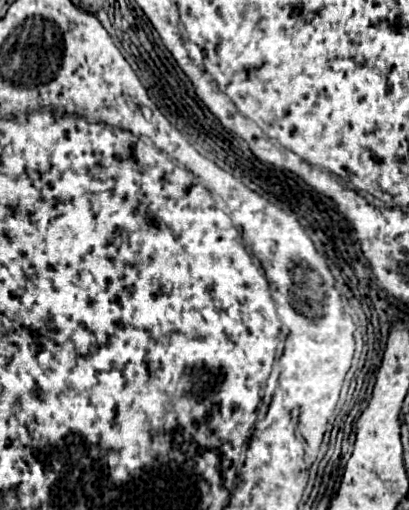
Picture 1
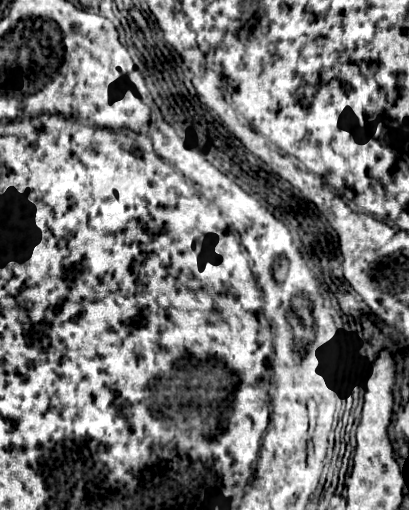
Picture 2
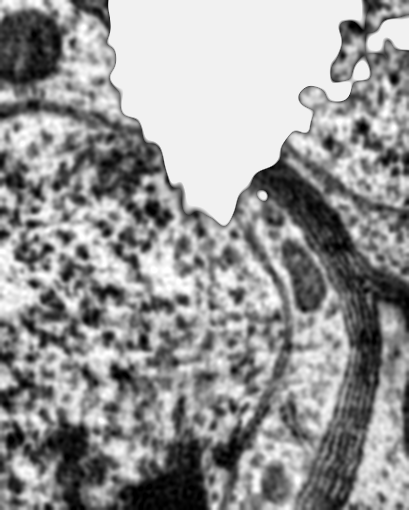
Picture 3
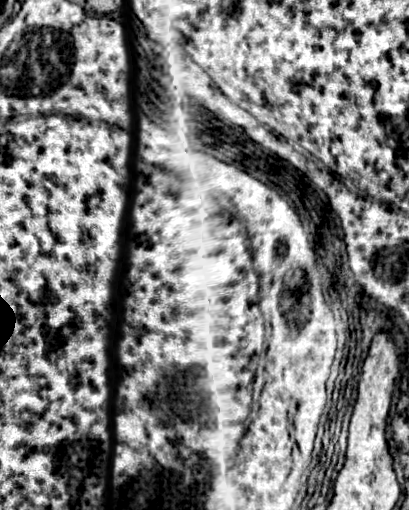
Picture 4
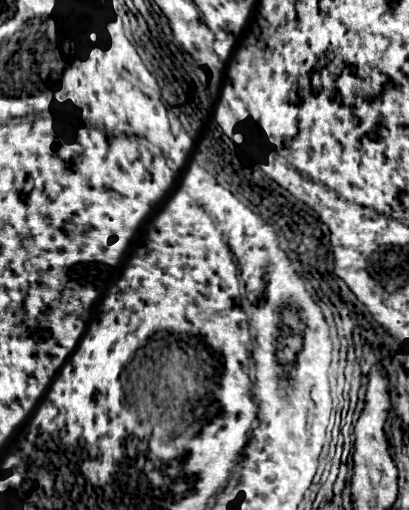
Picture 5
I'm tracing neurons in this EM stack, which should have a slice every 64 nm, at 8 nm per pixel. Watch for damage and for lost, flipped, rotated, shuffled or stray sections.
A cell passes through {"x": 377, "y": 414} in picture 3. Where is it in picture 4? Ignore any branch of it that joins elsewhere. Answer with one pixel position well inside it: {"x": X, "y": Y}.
{"x": 366, "y": 491}

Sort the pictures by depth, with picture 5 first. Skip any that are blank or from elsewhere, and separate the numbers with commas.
5, 2, 4, 1, 3

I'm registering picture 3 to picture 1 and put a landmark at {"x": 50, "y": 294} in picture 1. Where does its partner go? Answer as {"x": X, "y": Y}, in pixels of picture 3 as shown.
{"x": 45, "y": 290}

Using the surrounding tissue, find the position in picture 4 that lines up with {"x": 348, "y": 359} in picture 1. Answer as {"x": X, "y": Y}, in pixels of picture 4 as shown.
{"x": 333, "y": 356}

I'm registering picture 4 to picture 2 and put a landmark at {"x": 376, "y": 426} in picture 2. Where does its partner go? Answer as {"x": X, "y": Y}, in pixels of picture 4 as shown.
{"x": 369, "y": 424}

